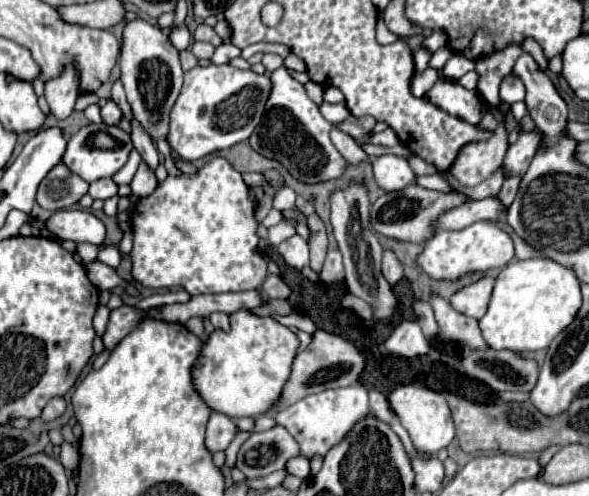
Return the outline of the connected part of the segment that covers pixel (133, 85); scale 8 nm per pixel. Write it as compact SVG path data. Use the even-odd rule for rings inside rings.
M143 17L127 21L123 25L123 45L121 45L121 83L127 93L127 101L133 107L135 119L145 127L145 131L159 139L169 133L169 111L175 105L181 85L183 69L179 63L179 51L171 45L169 37L161 33L159 27L151 25Z

